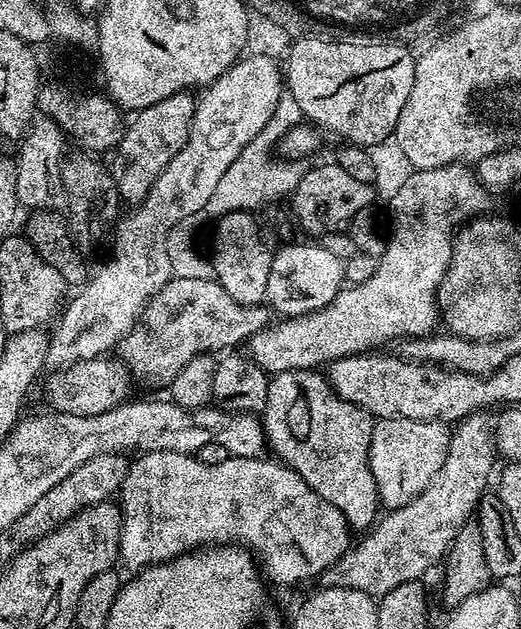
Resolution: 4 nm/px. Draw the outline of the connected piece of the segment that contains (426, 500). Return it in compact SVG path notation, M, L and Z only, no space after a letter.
M483 413L469 415L451 431L449 449L445 453L445 461L441 465L441 469L437 469L437 477L433 477L431 484L417 498L409 501L409 505L388 510L387 516L384 514L364 534L368 535L360 543L358 540L351 550L341 556L333 566L325 569L321 576L322 586L348 587L357 589L361 593L369 593L373 597L382 597L385 593L397 589L397 585L405 585L405 581L422 580L423 574L434 563L439 565L444 562L447 551L451 548L453 537L457 537L461 525L472 522L479 506L479 499L488 490L487 482L490 479L492 482L493 472L496 470L497 448L493 423L490 418L487 420L485 416L486 414Z

